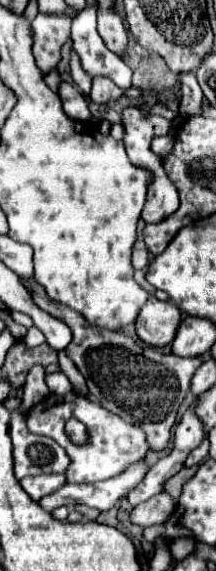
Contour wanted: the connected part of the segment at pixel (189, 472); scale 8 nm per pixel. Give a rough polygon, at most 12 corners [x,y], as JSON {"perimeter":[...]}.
{"perimeter":[[183,467],[167,479],[163,491],[173,499],[181,487],[197,473],[197,467]]}

